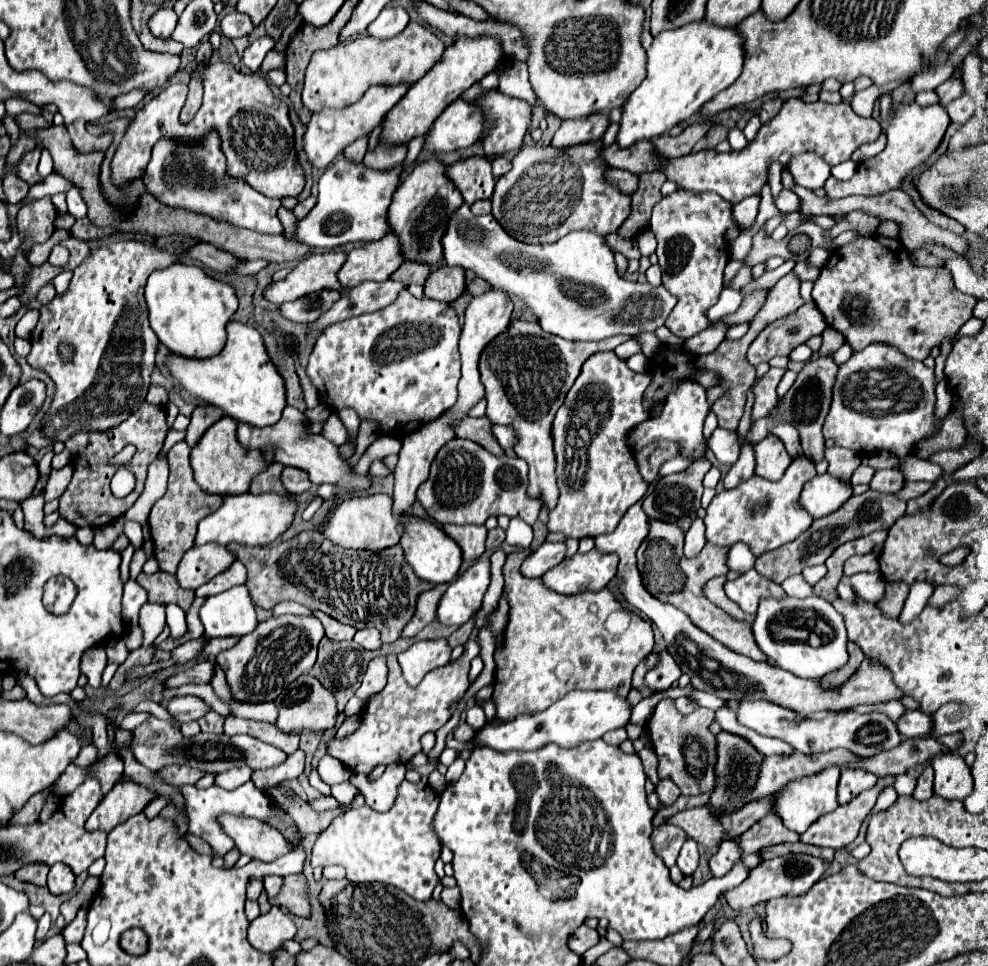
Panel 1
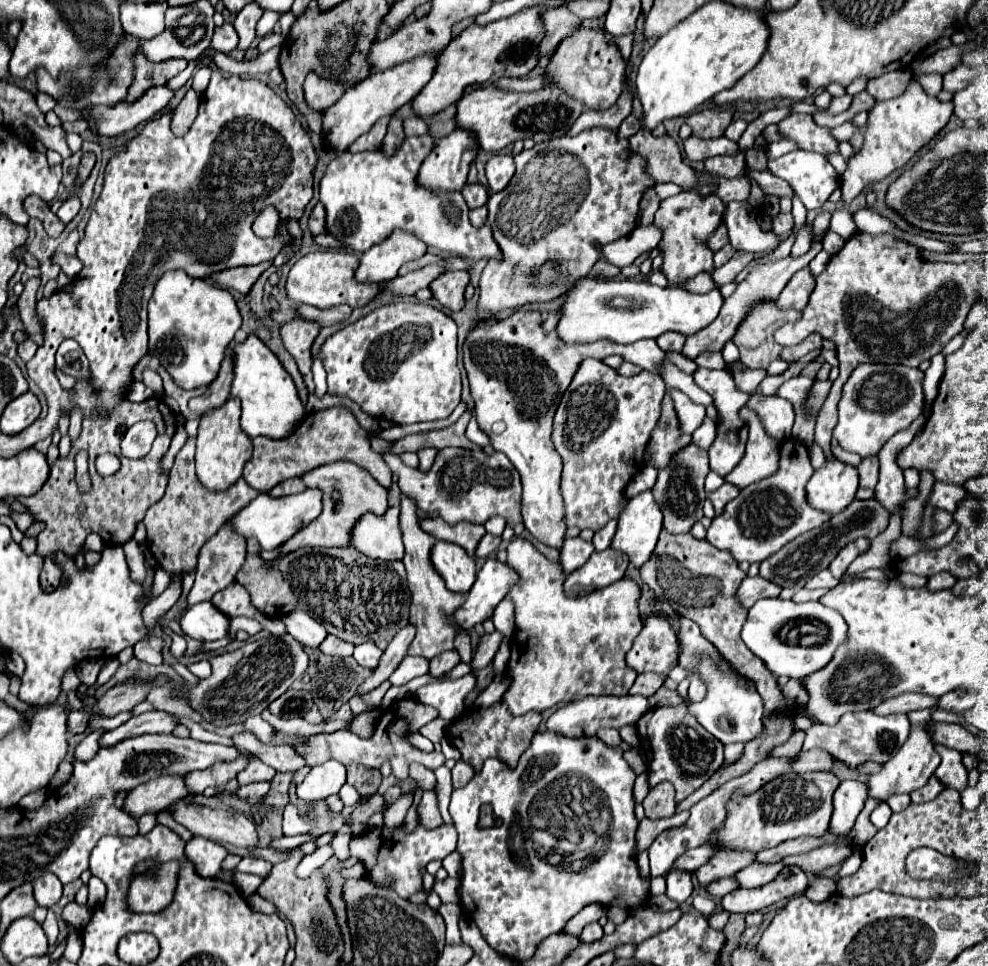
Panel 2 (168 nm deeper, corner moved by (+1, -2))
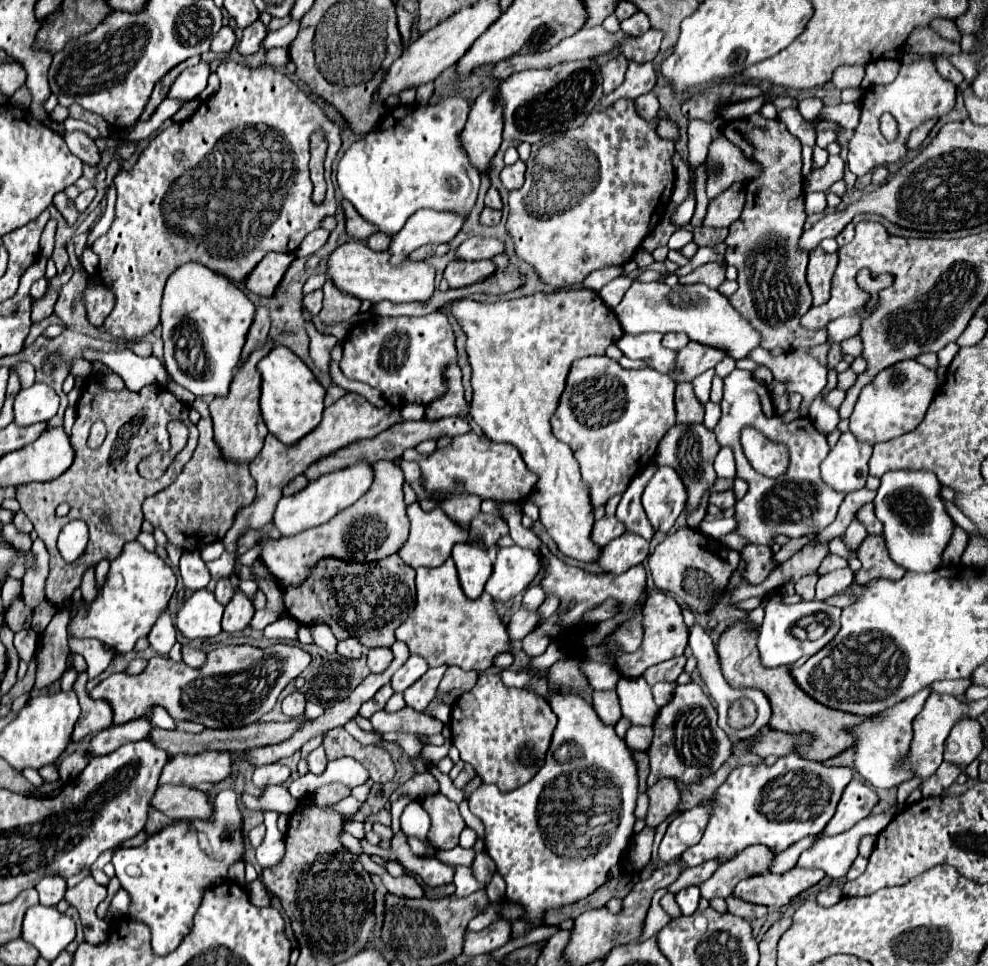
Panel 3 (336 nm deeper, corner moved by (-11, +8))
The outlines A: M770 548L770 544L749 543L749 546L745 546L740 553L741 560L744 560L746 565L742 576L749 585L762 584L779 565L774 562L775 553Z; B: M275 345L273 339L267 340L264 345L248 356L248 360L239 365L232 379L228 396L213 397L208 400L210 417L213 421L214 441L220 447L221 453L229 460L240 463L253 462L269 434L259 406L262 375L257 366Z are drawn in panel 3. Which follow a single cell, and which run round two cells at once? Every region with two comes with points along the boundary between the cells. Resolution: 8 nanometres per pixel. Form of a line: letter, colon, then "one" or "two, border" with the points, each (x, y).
A: one
B: one

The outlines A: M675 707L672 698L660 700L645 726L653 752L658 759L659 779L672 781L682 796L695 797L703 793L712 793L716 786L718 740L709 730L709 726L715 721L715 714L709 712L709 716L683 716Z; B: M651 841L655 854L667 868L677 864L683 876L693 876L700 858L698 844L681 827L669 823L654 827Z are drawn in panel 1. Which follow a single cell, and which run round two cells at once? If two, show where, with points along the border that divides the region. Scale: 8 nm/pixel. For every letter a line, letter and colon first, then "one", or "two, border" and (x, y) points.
A: one
B: two, border (688, 837), (680, 847), (675, 860), (676, 863)

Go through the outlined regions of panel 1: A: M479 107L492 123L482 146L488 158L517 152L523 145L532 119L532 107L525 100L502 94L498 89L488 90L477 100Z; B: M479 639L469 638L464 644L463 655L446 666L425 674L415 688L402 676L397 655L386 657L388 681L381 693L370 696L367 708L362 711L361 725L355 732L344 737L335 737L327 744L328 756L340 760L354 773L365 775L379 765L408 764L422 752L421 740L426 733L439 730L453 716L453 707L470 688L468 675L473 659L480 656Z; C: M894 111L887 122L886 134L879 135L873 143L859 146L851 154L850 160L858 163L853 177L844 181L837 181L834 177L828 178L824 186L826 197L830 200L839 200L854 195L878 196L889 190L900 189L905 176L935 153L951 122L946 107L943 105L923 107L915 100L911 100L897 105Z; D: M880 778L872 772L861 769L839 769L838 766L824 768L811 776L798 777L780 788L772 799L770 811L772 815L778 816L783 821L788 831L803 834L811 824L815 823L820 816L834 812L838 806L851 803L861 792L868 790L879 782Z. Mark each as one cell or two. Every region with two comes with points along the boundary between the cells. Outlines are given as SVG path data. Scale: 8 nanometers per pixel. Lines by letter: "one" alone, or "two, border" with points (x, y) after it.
A: one
B: one
C: two, border (886, 134), (884, 147), (872, 157), (858, 163)
D: two, border (840, 769), (836, 790), (836, 801), (840, 805)

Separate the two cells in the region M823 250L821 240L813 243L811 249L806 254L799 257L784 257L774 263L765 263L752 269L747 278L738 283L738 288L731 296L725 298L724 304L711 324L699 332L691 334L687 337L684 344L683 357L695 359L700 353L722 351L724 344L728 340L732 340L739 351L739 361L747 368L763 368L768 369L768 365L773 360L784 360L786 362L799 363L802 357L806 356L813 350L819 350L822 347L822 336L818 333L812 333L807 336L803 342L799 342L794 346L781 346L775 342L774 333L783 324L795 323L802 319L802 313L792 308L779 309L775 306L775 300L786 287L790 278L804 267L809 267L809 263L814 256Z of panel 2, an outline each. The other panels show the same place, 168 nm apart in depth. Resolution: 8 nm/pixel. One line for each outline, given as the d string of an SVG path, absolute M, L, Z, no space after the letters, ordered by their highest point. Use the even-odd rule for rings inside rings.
M821 240L813 243L811 249L807 250L806 254L799 257L784 257L774 263L765 263L752 269L747 278L738 283L738 288L733 292L731 296L725 298L724 304L718 313L718 317L715 318L711 324L706 328L699 330L699 332L691 334L687 337L684 344L683 357L695 359L700 353L705 352L717 352L722 351L724 344L733 338L735 331L738 330L740 324L742 324L745 316L750 313L750 310L758 303L775 302L778 299L778 295L782 292L782 289L786 287L790 278L799 272L804 267L809 267L809 263L814 259L814 256L823 250Z
M775 302L758 303L758 305L754 306L752 310L750 310L750 313L745 316L742 324L740 324L731 339L738 350L740 350L739 361L750 369L768 369L768 365L771 364L773 360L799 363L799 360L806 356L806 354L813 352L813 350L821 349L823 338L818 333L812 333L807 336L803 342L799 342L798 345L790 347L781 346L781 344L775 342L774 333L778 328L782 327L783 324L795 323L799 319L802 319L802 313L799 310L792 308L779 309L779 307L775 306Z

